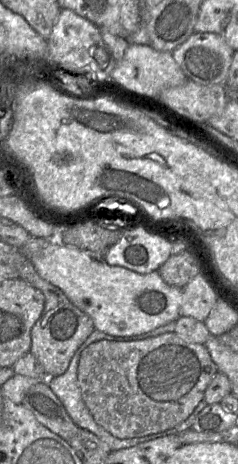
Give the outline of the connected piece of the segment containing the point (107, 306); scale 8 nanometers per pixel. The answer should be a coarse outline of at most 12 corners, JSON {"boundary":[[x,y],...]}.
{"boundary":[[50,243],[29,258],[96,330],[139,335],[180,316],[157,270]]}

